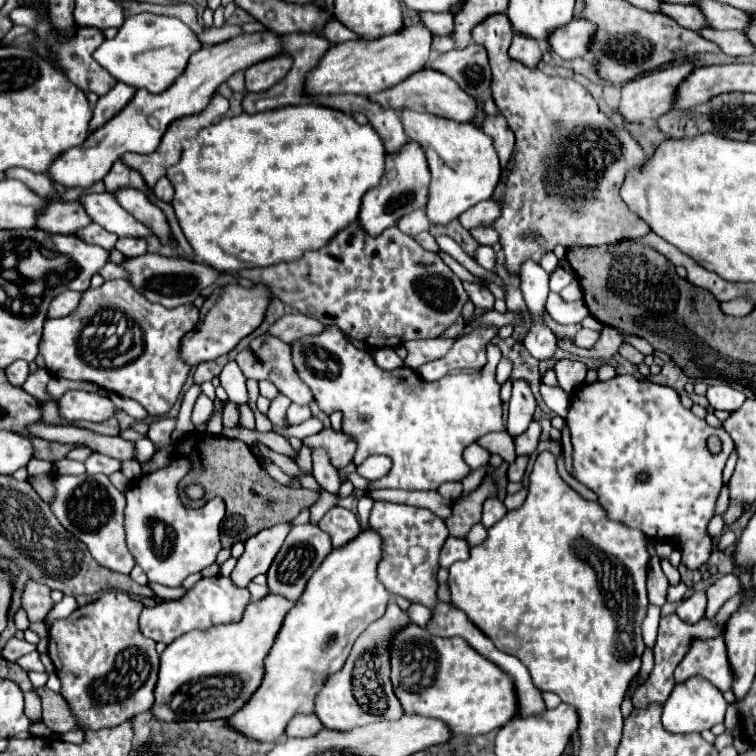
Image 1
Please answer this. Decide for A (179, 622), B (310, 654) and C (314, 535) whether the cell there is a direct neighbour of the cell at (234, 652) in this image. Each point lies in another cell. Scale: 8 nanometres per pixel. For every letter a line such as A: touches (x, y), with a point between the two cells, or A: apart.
A: touches (211, 626)
B: touches (262, 663)
C: touches (282, 596)

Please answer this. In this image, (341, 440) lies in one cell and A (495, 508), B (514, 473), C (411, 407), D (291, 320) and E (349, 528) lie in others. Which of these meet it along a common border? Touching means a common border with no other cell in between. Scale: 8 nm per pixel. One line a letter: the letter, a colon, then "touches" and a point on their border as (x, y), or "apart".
A: apart
B: apart
C: touches (354, 442)
D: apart
E: apart

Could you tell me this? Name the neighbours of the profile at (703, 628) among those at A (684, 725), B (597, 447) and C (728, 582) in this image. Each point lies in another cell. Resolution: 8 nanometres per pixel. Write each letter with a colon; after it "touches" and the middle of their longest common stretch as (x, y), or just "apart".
A: touches (669, 694)
B: apart
C: touches (721, 607)

